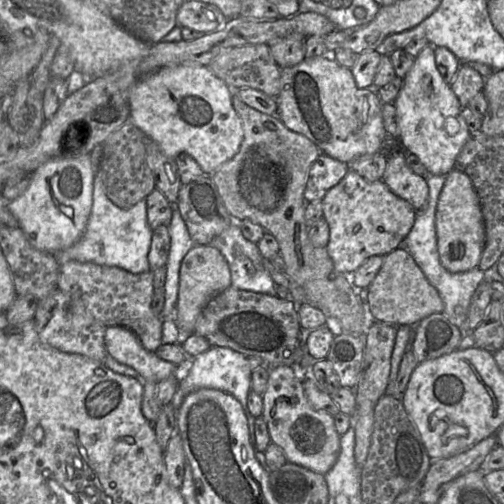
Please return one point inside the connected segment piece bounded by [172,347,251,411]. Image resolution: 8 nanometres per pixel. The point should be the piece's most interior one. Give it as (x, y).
(219, 368)

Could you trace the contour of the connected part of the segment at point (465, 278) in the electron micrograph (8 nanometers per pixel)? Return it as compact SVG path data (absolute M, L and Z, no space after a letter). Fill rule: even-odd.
M429 175L426 178L428 201L424 209L417 212L415 222L404 241L404 246L410 252L429 283L438 291L444 303L443 314L455 325L458 323L457 320L463 318L463 315L467 319L471 298L478 285L487 277L487 273L478 267L467 272L451 273L440 263L435 218L438 198L445 184L445 179L446 176L444 175Z

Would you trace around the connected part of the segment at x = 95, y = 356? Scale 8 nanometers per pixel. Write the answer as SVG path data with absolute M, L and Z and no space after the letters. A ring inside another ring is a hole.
M57 289L37 302L33 322L42 343L63 353L78 354L103 363L107 354L104 346L104 334L107 327L86 311L79 297Z

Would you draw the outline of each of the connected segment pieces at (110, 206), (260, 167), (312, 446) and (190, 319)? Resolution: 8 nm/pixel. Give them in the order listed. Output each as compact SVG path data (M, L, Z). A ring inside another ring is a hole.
M95 175L90 216L81 238L71 247L56 253L59 266L70 260L117 267L132 274L149 271L148 252L153 231L147 223L146 199L129 209L120 209L106 196L100 175Z
M235 90L231 100L241 120L243 140L234 157L210 175L226 211L233 221L247 219L272 234L277 240L279 253L285 262L286 275L304 289L308 303L320 309L326 318L335 323L336 329L341 333L365 337L369 328L359 290L352 285L350 275L335 270L326 247L315 247L308 235L309 227L304 217L307 203L304 199L304 190L309 168L320 155L320 149L306 136L288 129L276 114L264 114L242 102Z
M290 366L270 368L267 388L262 395L262 417L271 441L281 448L288 462L325 475L339 457L341 435L336 431L334 416L315 410L307 400L302 386L306 370L310 369Z
M194 245L183 258L179 269L175 324L183 335L194 332L195 323L204 307L219 293L231 286L228 264L222 254L210 245Z

